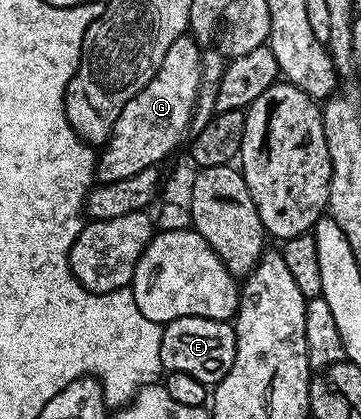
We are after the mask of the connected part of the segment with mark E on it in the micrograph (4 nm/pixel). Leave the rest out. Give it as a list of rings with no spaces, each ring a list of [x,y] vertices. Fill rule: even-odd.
[[[202,317],[175,319],[161,329],[161,368],[183,371],[183,375],[191,375],[207,387],[216,387],[235,363],[236,346],[237,330],[230,322]]]

